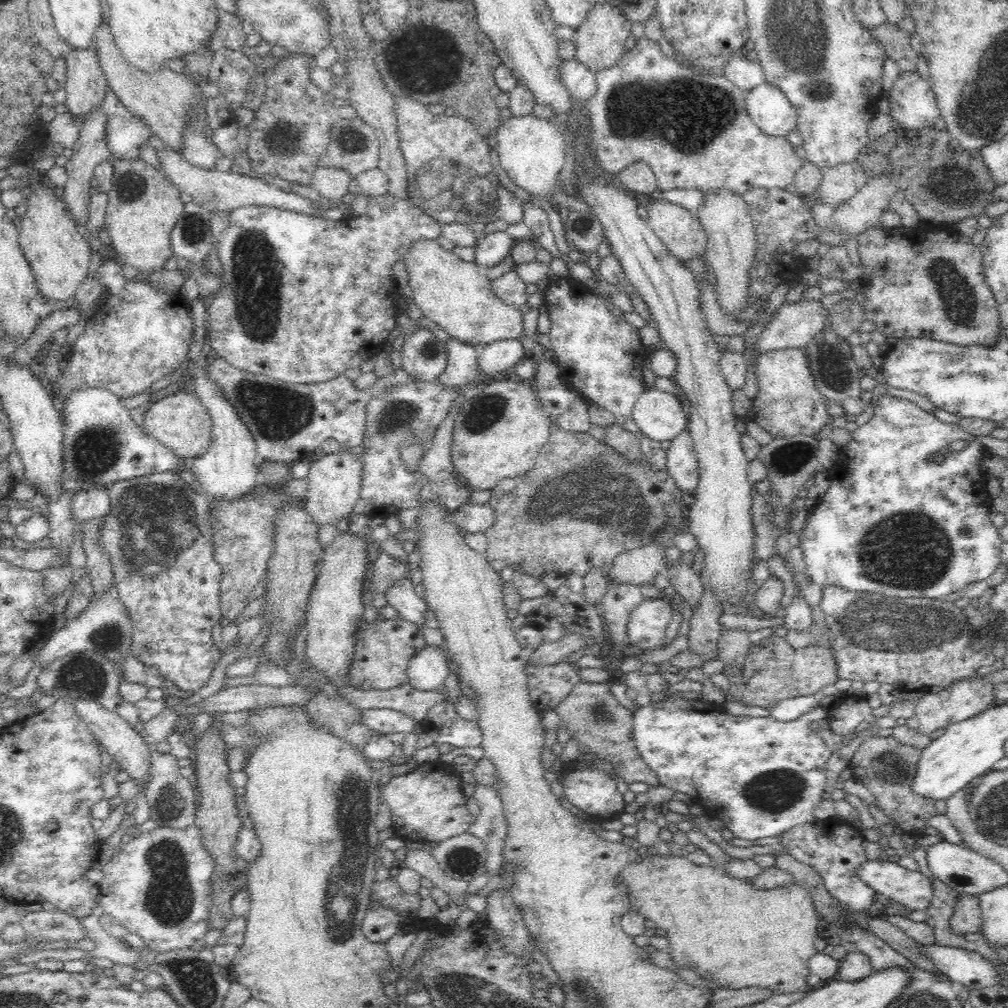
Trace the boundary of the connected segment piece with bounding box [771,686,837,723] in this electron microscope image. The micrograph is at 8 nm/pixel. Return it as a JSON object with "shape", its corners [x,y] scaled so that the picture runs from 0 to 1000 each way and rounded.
{"shape":[[[823,681],[818,682],[807,690],[776,694],[769,702],[765,703],[766,713],[774,717],[787,716],[794,710],[802,708],[802,706],[811,702],[815,692],[828,688],[830,688],[830,684],[827,681]]]}

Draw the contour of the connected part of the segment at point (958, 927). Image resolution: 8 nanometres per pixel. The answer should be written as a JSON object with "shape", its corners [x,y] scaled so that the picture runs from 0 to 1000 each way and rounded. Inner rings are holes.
{"shape":[[[951,886],[942,913],[942,920],[948,926],[970,925],[973,923],[975,907],[971,900],[970,888]]]}

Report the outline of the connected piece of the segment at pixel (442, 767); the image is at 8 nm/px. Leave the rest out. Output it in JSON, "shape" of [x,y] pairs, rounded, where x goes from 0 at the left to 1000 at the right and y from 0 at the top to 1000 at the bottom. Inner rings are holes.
{"shape":[[[436,754],[397,770],[383,771],[378,778],[379,796],[389,806],[389,820],[399,833],[433,837],[461,827],[471,815],[462,801],[458,774],[451,762]]]}

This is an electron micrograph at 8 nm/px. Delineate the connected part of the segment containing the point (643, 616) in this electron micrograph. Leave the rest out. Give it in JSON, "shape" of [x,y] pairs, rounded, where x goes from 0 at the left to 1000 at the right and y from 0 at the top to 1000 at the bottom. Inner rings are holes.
{"shape":[[[660,594],[638,595],[621,619],[621,635],[639,646],[656,641],[667,615],[667,600]]]}

